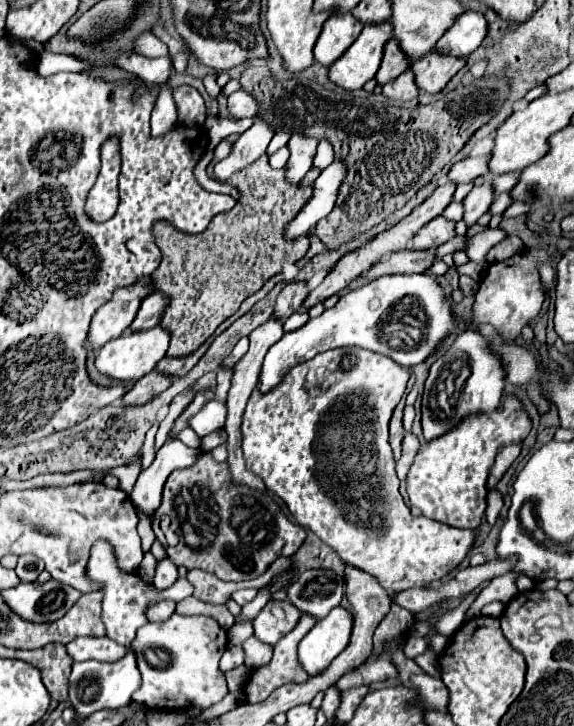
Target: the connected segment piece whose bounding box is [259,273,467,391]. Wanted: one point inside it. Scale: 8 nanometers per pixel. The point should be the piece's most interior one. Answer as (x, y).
(424, 318)

